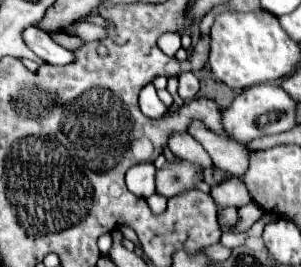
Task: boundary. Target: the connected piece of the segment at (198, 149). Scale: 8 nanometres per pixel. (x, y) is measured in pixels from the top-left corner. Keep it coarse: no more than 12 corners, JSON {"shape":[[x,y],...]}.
{"shape":[[173,133],[169,149],[185,159],[213,163],[189,133]]}

